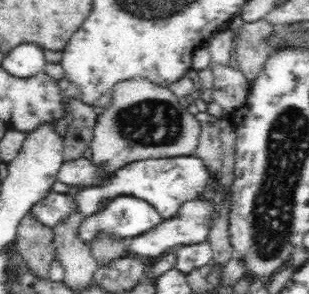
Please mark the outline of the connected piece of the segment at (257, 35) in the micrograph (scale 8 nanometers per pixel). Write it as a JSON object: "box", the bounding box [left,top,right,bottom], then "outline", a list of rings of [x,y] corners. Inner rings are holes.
{"box":[235,20,273,86],"outline":[[[261,20],[255,22],[243,22],[238,34],[235,34],[235,60],[237,60],[237,68],[246,76],[250,86],[257,80],[257,76],[263,72],[265,63],[270,54],[266,50],[265,36],[273,32],[273,26]]]}

